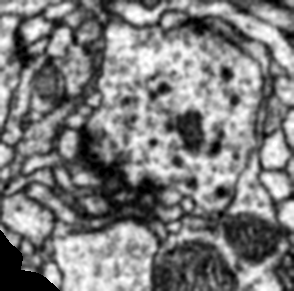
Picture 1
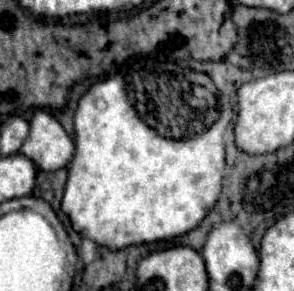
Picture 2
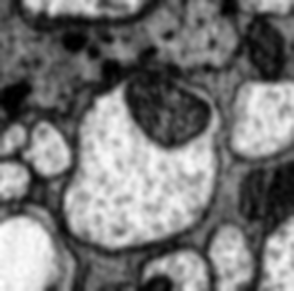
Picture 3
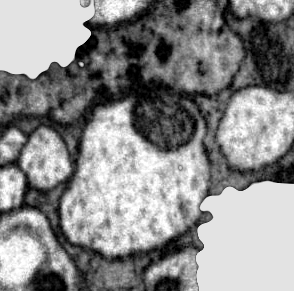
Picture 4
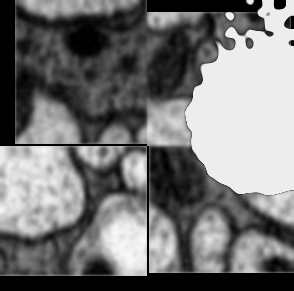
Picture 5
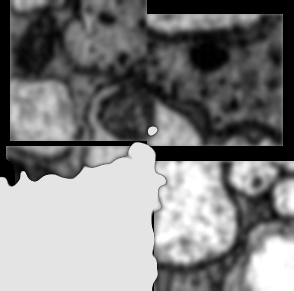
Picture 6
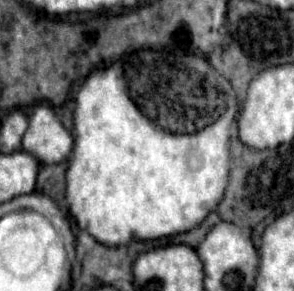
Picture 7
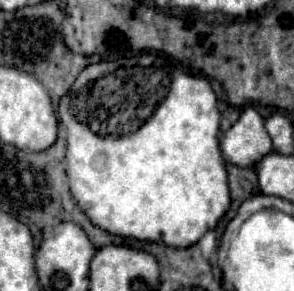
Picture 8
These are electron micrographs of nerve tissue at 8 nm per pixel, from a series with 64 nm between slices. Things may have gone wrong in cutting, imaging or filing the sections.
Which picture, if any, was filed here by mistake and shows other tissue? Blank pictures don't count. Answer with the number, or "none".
1

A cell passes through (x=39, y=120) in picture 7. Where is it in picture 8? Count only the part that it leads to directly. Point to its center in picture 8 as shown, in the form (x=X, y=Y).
(x=246, y=141)

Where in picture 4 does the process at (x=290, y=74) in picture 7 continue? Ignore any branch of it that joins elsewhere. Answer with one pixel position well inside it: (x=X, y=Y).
(x=260, y=125)

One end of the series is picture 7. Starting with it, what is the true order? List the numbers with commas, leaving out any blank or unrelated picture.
7, 8, 2, 3, 6, 5, 4

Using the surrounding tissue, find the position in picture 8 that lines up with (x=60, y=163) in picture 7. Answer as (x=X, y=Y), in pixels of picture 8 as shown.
(x=233, y=163)

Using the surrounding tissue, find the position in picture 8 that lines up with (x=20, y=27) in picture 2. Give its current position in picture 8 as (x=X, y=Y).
(x=273, y=27)

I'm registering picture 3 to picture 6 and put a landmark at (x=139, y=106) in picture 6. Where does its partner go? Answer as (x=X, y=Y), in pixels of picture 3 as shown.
(x=163, y=111)

